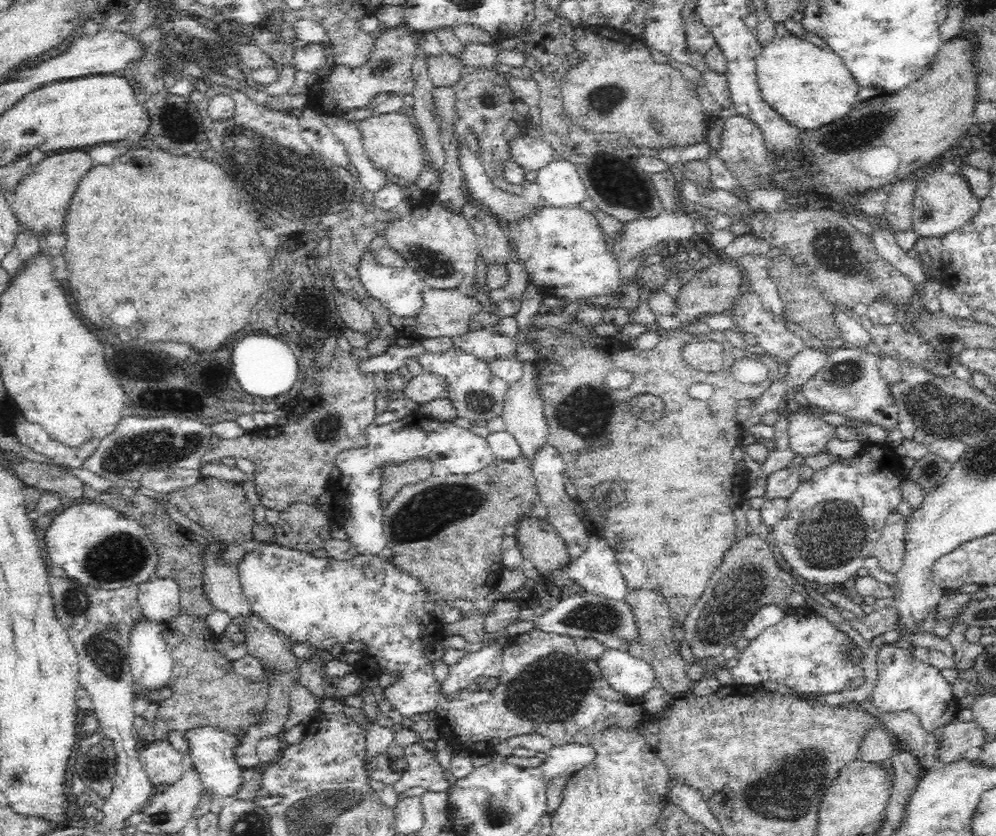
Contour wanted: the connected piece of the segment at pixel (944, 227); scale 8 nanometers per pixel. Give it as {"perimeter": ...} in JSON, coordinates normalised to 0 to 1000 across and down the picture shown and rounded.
{"perimeter":[[[942,191],[942,201],[936,201],[930,211],[919,218],[916,244],[917,275],[924,282],[943,283],[960,272],[966,272],[982,256],[984,239],[966,205],[952,205]]]}

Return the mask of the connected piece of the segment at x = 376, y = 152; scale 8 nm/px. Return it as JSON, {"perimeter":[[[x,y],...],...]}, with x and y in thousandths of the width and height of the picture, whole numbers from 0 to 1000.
{"perimeter":[[[394,111],[379,112],[374,118],[370,120],[368,129],[374,132],[377,138],[365,144],[356,145],[356,152],[362,160],[362,177],[364,177],[365,187],[367,187],[373,196],[383,205],[392,206],[400,213],[407,213],[416,219],[420,213],[422,205],[426,199],[426,181],[418,153],[412,147],[411,134],[408,132],[408,126],[404,120],[404,114]]]}

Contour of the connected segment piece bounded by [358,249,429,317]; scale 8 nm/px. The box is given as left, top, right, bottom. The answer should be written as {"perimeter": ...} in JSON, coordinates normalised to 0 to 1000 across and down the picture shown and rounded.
{"perimeter":[[[368,298],[359,318],[359,330],[370,354],[379,356],[386,367],[390,368],[392,376],[400,378],[417,377],[425,365],[425,349],[431,344],[422,333],[422,328],[416,321],[390,321],[382,318],[376,309],[376,300]]]}

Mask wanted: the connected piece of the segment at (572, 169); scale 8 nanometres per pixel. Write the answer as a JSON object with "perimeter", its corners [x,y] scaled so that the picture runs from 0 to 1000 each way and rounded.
{"perimeter":[[[564,189],[548,195],[539,203],[538,215],[544,225],[545,244],[558,249],[578,248],[588,239],[588,224],[578,197]]]}

